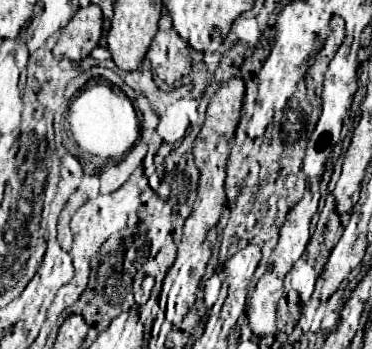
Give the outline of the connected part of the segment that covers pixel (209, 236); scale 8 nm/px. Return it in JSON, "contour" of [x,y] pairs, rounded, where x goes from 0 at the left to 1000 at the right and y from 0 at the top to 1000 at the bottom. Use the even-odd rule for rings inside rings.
{"contour":[[[621,221],[610,238],[594,244],[594,255],[573,272],[562,307],[556,307],[556,335],[551,352],[524,398],[524,421],[519,421],[519,450],[524,450],[524,473],[540,496],[535,507],[535,559],[519,582],[519,610],[508,616],[508,628],[497,633],[497,668],[492,668],[492,691],[481,696],[476,713],[476,742],[465,754],[465,765],[449,777],[449,794],[438,805],[444,834],[454,822],[465,822],[465,834],[487,851],[497,845],[497,880],[503,868],[519,874],[519,840],[535,822],[540,794],[551,788],[551,759],[567,736],[567,708],[583,685],[583,639],[605,587],[605,479],[616,461],[616,438],[632,404],[632,370],[648,335],[648,301],[653,301],[653,272],[659,272],[659,238],[648,221]]]}

